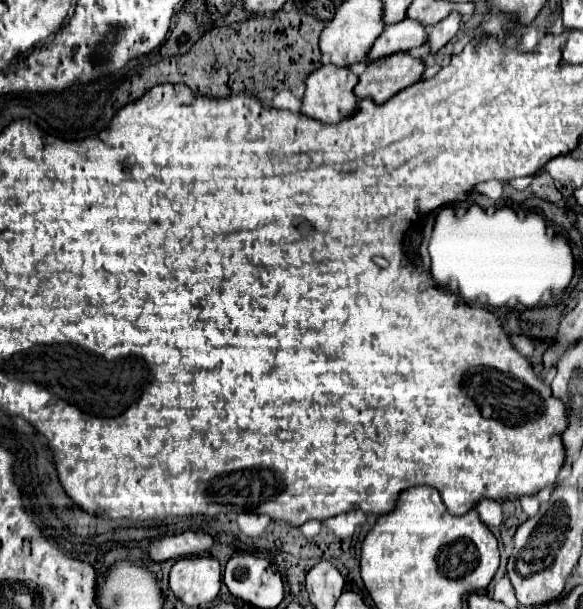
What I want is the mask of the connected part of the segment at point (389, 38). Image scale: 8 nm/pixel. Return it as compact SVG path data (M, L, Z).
M404 18L398 24L386 26L382 36L374 42L372 50L368 52L370 60L378 60L382 56L390 56L396 52L408 52L412 48L424 46L428 40L428 32L424 24L418 24L410 18Z

